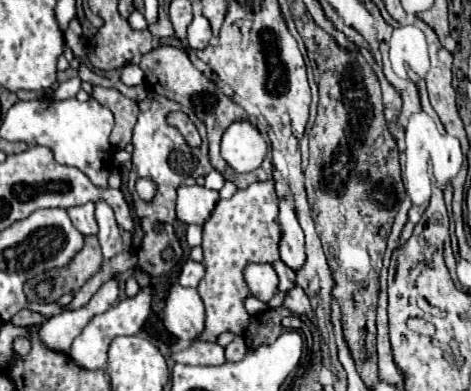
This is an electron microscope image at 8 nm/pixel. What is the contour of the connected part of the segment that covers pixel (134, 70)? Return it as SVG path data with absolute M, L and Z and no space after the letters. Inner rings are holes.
M125 65L121 71L121 81L127 87L135 87L135 85L141 85L145 81L145 75L143 75L139 65Z

